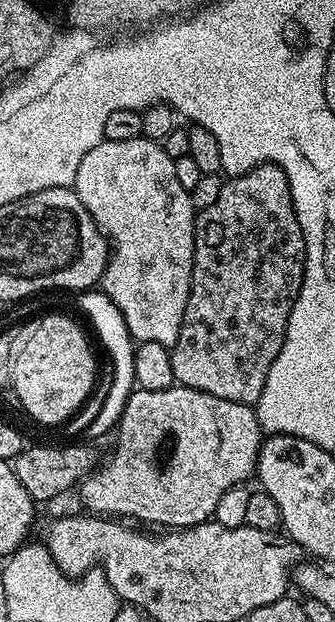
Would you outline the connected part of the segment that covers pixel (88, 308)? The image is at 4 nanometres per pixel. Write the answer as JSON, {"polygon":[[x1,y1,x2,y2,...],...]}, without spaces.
{"polygon":[[90,288,76,295,77,306,89,317,89,322,93,325,93,330,97,333,97,338,101,341,104,353,115,364,115,376,111,380,111,392,107,392,107,400,103,400,99,413,93,418,89,418,89,423,84,432,84,437,101,438,105,433,112,431,123,416,123,408,127,404,130,394,135,389,133,380,133,347,135,345,133,337,129,334,127,324,123,320,123,312,115,308,115,304,97,288]]}

